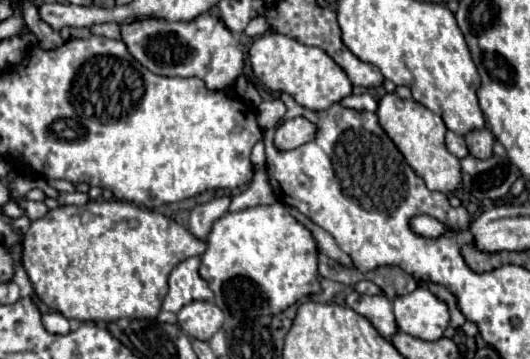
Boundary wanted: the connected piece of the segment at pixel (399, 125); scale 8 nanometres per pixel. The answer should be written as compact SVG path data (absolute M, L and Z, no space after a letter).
M385 94L379 100L377 116L379 116L381 128L393 140L393 144L397 144L399 152L405 156L405 162L417 172L417 176L421 176L425 180L429 190L449 194L455 188L459 188L461 166L459 166L459 160L445 148L447 128L445 128L441 116L433 114L431 110L427 110L425 106L421 106L415 100L403 100L395 94Z

